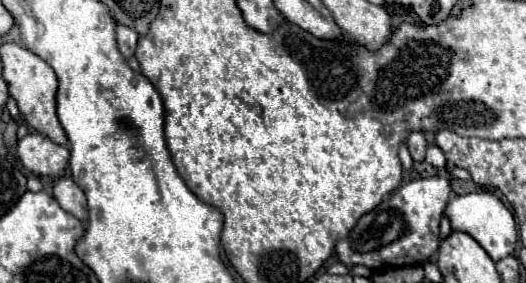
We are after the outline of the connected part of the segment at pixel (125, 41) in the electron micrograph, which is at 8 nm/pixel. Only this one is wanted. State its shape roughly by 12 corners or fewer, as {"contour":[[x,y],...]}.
{"contour":[[118,25],[116,39],[124,59],[136,51],[140,35],[130,27]]}

